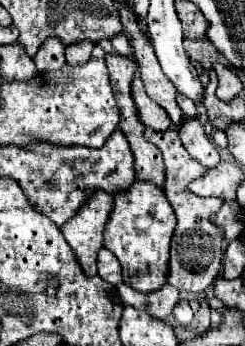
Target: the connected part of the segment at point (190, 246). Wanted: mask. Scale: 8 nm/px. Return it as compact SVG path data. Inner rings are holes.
M146 129L146 139L150 143L154 143L164 157L164 165L166 165L166 181L164 181L164 195L168 197L178 225L172 237L172 247L170 247L170 275L168 275L168 283L180 291L188 291L188 293L202 293L208 285L212 285L220 271L222 271L222 259L224 259L224 233L222 227L216 225L212 221L210 215L220 211L222 201L218 201L218 197L198 197L194 195L188 185L202 177L206 173L206 167L200 165L196 159L192 159L186 149L182 147L182 143L178 141L178 133L176 129L168 129L168 131L152 131Z

